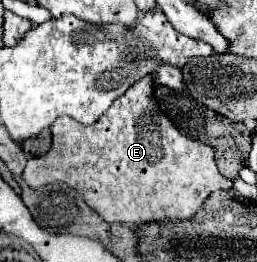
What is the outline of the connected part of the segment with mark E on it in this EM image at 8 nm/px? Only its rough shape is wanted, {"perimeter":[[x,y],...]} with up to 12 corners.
{"perimeter":[[151,74],[93,126],[51,126],[31,188],[107,222],[193,218],[231,190],[159,108]]}

